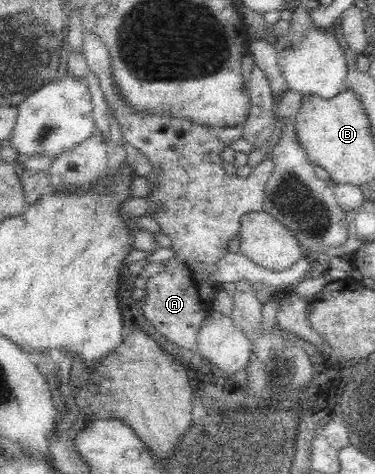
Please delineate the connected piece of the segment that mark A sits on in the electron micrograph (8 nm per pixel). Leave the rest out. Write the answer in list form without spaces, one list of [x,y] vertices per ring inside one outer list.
[[[84,31],[83,36],[82,54],[86,59],[88,70],[99,80],[99,87],[106,100],[106,106],[109,108],[109,114],[117,119],[124,141],[138,150],[150,164],[151,169],[145,175],[150,192],[146,197],[151,205],[149,217],[153,217],[159,223],[161,232],[170,239],[171,251],[175,251],[169,260],[161,262],[161,271],[148,278],[141,298],[143,301],[141,310],[155,330],[165,337],[165,340],[169,340],[179,348],[196,352],[196,338],[203,321],[211,310],[211,298],[222,289],[223,282],[214,279],[214,268],[228,253],[228,243],[237,236],[242,216],[263,211],[266,182],[274,169],[273,151],[266,154],[256,168],[251,168],[249,175],[244,179],[225,173],[221,165],[223,162],[221,152],[226,146],[229,147],[231,142],[221,141],[219,137],[215,137],[214,128],[193,123],[189,119],[171,115],[141,117],[133,113],[131,107],[119,97],[119,89],[115,87],[115,81],[111,77],[108,49],[91,31]]]

